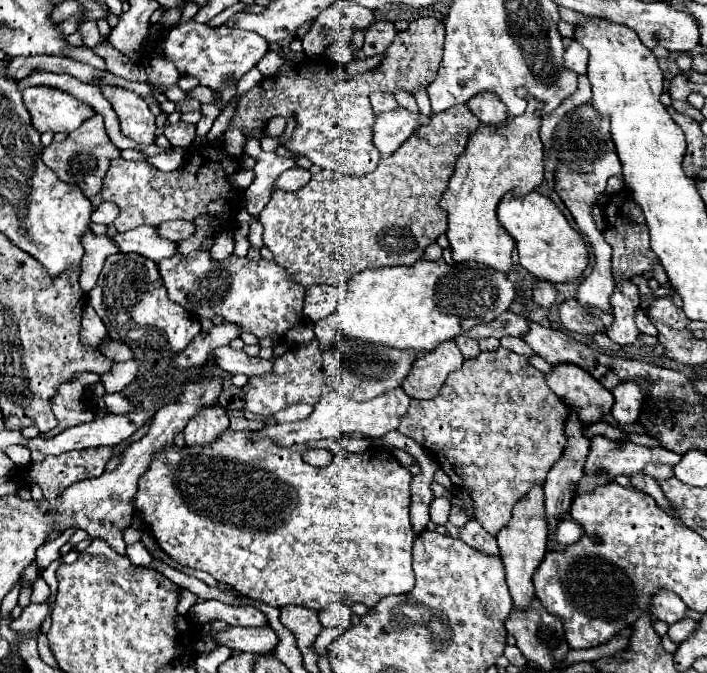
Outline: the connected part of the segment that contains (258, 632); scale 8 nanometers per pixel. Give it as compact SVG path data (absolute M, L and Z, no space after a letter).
M229 626L225 632L217 634L217 642L233 650L255 652L255 654L273 654L273 650L279 646L279 638L271 626L261 628Z

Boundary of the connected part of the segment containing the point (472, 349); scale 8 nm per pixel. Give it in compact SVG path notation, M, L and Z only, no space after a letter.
M457 336L457 338L455 338L455 344L457 344L457 348L461 350L461 354L463 354L465 358L477 356L477 354L481 352L481 350L479 350L479 344L473 342L473 338L469 338L469 336Z

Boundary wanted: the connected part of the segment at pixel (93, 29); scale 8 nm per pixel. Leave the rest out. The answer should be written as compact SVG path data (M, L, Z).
M91 20L81 21L78 31L82 36L84 45L89 48L94 48L99 42L107 40L107 37L100 34L97 24Z

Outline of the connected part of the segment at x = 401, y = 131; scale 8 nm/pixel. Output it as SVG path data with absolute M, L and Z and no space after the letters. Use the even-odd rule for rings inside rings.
M399 106L391 112L381 112L375 116L373 124L373 144L381 152L383 158L393 154L413 132L417 130L421 120L421 112L409 112Z

